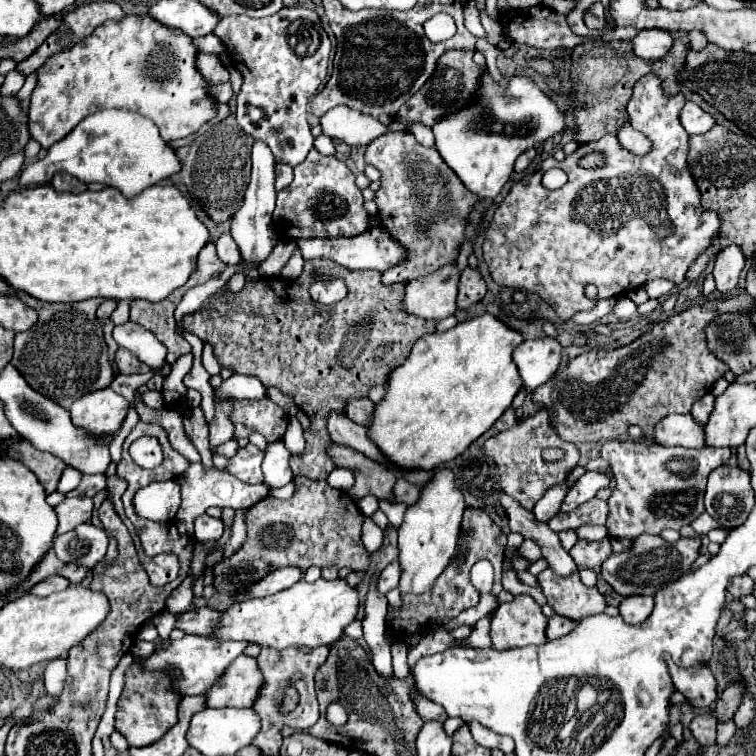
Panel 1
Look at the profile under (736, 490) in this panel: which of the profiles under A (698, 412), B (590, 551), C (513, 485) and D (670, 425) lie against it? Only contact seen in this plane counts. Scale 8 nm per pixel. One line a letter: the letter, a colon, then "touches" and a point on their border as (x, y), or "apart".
A: apart
B: apart
C: apart
D: apart

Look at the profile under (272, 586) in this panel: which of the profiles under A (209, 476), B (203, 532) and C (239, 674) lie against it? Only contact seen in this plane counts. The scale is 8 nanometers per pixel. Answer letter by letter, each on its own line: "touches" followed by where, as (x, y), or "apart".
A: apart
B: apart
C: apart

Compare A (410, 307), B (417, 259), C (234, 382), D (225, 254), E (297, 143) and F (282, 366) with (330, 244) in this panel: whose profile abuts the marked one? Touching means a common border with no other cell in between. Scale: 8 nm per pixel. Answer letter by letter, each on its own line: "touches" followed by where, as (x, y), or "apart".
A: apart
B: touches (398, 242)
C: apart
D: apart
E: apart
F: touches (358, 269)

